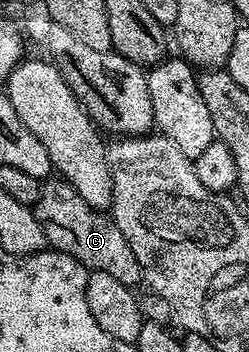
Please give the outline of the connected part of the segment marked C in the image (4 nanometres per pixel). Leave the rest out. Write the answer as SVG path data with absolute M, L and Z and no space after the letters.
M46 180L42 182L42 191L33 212L40 228L44 232L47 243L62 254L72 256L87 271L103 270L108 276L116 276L120 284L134 288L137 282L143 281L140 260L136 260L136 252L124 240L124 232L116 228L113 217L106 212L95 212L64 180Z

